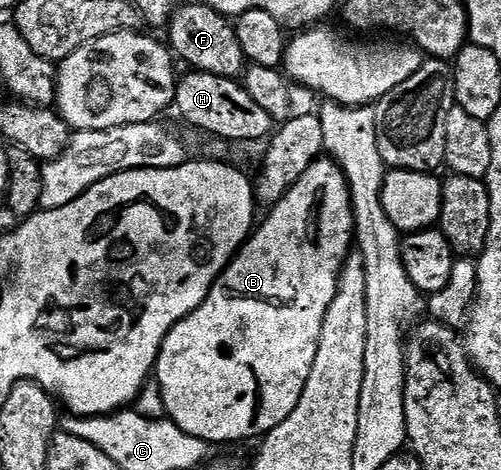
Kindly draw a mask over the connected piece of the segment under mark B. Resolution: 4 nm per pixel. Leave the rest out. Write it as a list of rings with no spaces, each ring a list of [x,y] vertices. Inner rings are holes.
[[[331,158],[320,161],[319,166],[308,168],[287,190],[287,194],[277,204],[268,209],[269,217],[256,225],[249,239],[237,249],[236,256],[217,277],[211,286],[207,298],[187,318],[183,318],[169,331],[163,342],[161,352],[157,356],[155,379],[162,387],[162,398],[168,419],[172,420],[187,434],[197,439],[205,440],[210,446],[229,444],[232,440],[249,440],[252,436],[264,437],[279,422],[286,420],[295,410],[299,398],[303,394],[303,386],[307,386],[307,378],[311,375],[311,366],[315,366],[315,350],[319,342],[319,334],[323,330],[323,318],[327,314],[327,306],[331,306],[331,298],[337,293],[337,278],[345,259],[351,255],[355,244],[355,229],[353,227],[353,203],[349,197],[349,184],[345,180],[333,180],[333,167],[337,163]]]

